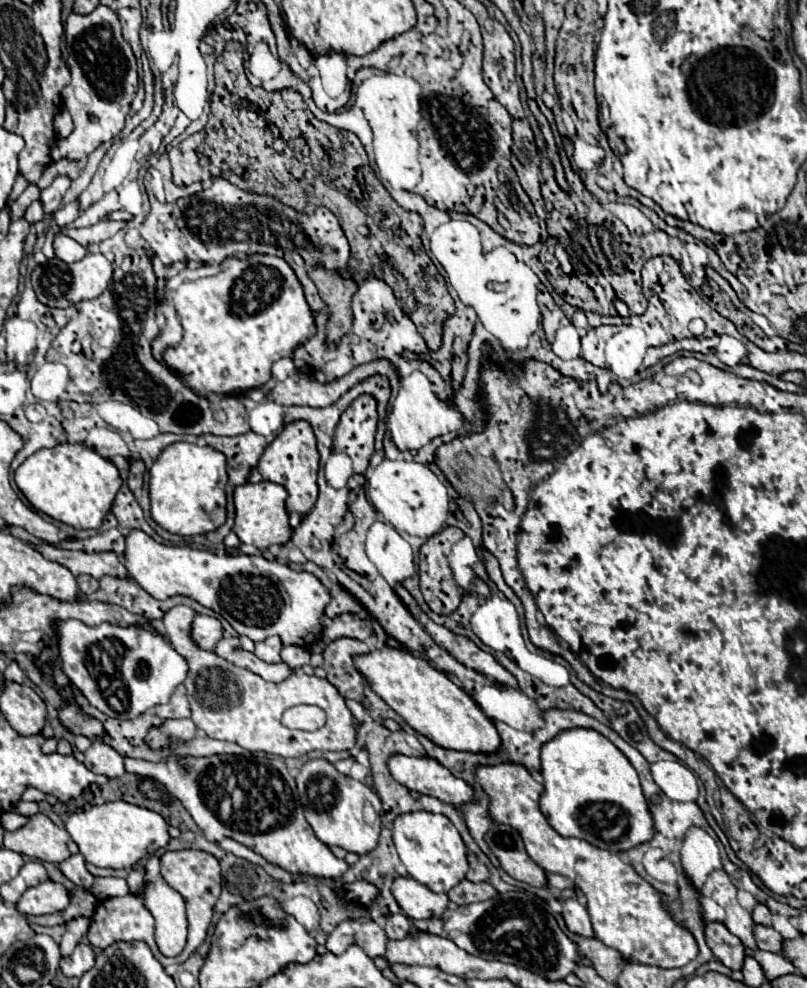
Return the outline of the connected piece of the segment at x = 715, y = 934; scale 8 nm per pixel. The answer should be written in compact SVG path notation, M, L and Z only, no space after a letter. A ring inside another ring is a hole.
M706 923L706 943L718 961L722 961L728 969L740 971L746 957L746 947L736 935L730 935L722 923Z

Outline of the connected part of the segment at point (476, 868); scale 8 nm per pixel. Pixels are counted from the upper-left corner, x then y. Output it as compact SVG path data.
M468 853L468 863L470 863L470 871L466 873L466 879L468 879L468 881L480 883L480 881L488 881L488 879L490 879L488 867L486 867L474 853Z

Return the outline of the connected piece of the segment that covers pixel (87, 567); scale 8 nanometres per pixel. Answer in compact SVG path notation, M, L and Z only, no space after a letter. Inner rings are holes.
M30 545L34 547L44 559L56 561L64 565L72 575L92 575L94 579L100 579L104 575L116 575L126 577L126 569L120 563L120 559L110 553L82 553L82 551L66 551L54 545Z

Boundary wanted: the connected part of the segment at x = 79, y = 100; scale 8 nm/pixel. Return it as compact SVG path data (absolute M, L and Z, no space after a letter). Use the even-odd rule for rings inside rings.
M100 5L90 15L72 13L66 21L66 49L72 81L64 87L62 99L74 119L74 131L70 137L58 139L50 149L52 161L78 161L80 157L88 157L102 143L112 141L124 129L130 103L138 89L136 59L120 33L120 21L112 9ZM88 115L96 115L98 121L92 123Z

